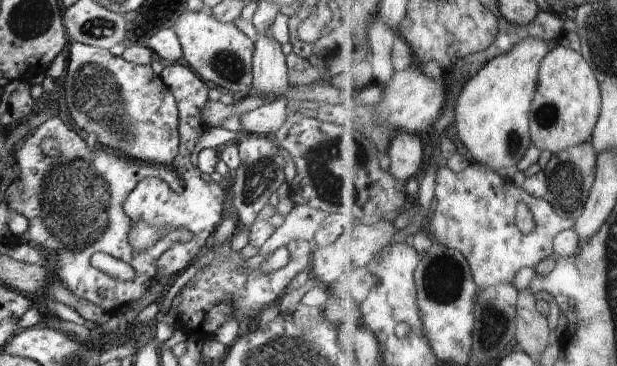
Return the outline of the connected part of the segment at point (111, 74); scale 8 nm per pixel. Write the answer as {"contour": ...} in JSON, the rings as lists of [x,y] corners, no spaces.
{"contour":[[[70,41],[63,76],[65,102],[69,114],[81,130],[97,136],[99,147],[151,164],[160,164],[167,168],[175,167],[176,156],[180,150],[178,106],[173,92],[165,86],[160,75],[153,71],[151,64],[131,64],[106,49]]]}

